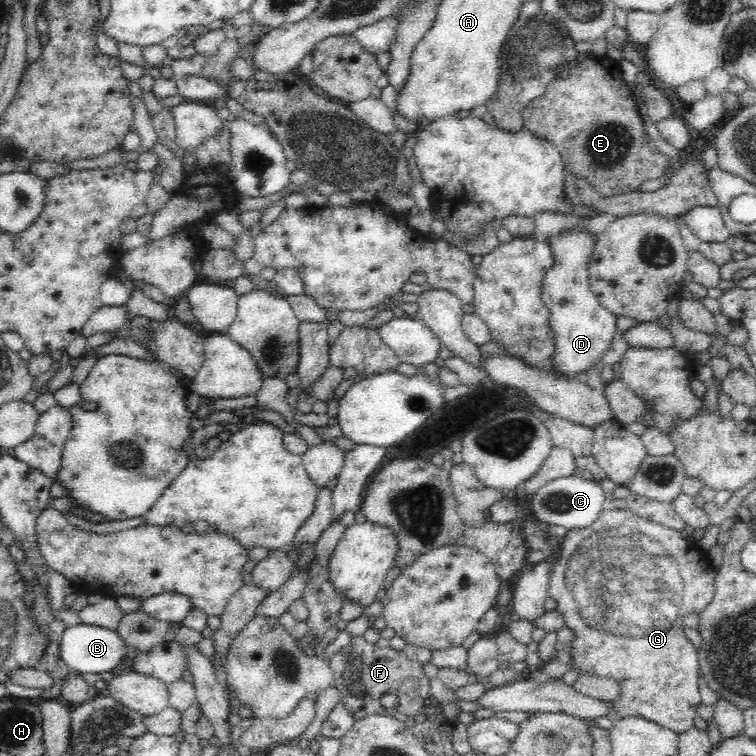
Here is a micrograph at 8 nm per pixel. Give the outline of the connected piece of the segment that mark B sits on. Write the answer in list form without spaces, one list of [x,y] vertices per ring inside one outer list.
[[[79,623],[76,626],[69,626],[60,637],[60,653],[62,660],[70,670],[75,670],[84,674],[100,674],[101,672],[111,672],[128,652],[126,641],[118,635],[117,630],[110,628],[100,628],[88,624]]]

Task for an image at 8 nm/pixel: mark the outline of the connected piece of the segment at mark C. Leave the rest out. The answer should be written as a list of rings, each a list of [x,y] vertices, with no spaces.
[[[566,476],[544,484],[529,498],[534,516],[545,524],[557,524],[564,528],[586,528],[596,520],[599,514],[610,505],[606,494],[596,481],[585,480],[578,476]]]

